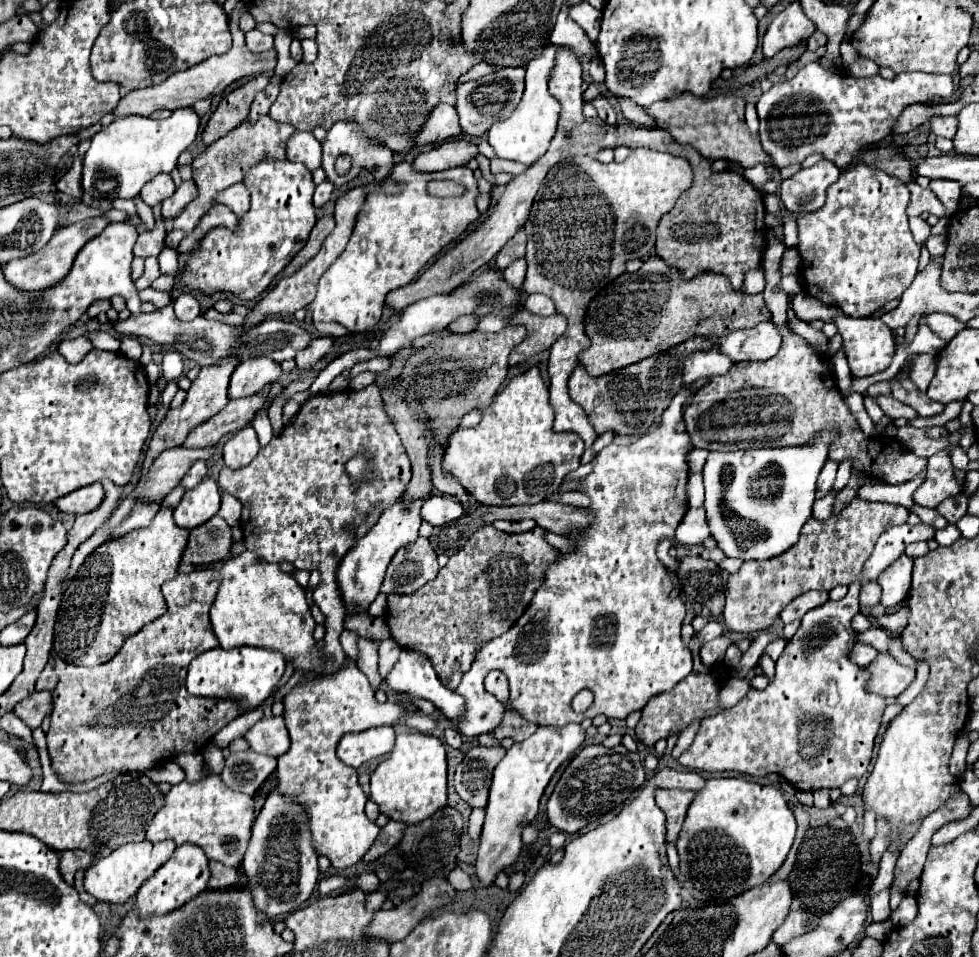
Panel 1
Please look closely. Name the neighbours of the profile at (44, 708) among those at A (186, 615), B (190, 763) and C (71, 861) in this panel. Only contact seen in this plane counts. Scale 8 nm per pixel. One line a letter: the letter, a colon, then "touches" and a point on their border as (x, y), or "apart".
A: touches (53, 702)
B: apart
C: apart

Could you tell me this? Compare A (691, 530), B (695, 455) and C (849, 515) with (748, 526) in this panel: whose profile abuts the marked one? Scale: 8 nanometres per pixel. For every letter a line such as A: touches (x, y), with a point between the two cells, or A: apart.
A: touches (706, 521)
B: touches (705, 461)
C: touches (784, 551)

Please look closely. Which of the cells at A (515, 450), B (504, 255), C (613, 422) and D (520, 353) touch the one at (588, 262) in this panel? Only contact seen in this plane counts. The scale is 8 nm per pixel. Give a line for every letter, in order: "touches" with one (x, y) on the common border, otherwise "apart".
A: touches (554, 419)
B: touches (526, 241)
C: touches (579, 404)
D: touches (565, 328)

